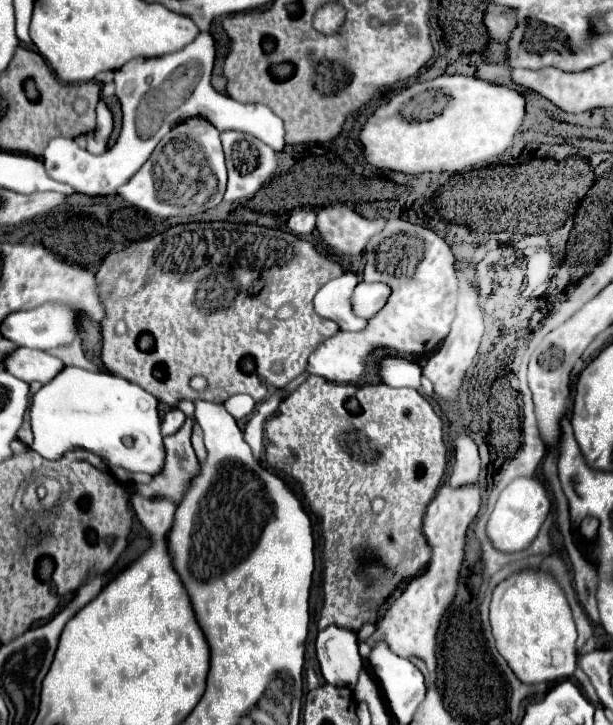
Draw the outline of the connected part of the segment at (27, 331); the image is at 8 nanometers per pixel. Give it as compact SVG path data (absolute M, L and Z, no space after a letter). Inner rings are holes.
M35 310L9 314L3 320L3 336L17 346L51 350L71 346L79 334L77 322L81 316L35 316Z

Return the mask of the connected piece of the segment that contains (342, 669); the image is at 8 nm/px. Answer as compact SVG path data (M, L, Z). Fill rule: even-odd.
M329 626L317 636L317 658L321 674L329 684L355 688L357 676L363 668L363 658L357 650L357 636L353 630Z

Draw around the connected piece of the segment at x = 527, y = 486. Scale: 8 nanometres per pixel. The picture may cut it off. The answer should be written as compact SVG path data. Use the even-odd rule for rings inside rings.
M517 478L499 496L495 510L487 524L487 534L495 548L503 552L519 552L531 544L551 510L551 494L537 478Z

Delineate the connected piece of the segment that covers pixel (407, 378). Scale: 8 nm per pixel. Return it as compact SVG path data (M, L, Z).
M385 356L377 362L377 376L385 386L391 388L419 388L421 368L417 362L401 356Z

